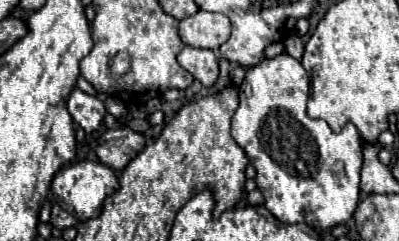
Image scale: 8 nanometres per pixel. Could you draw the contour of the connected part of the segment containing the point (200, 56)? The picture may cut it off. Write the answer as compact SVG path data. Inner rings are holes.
M184 47L178 55L178 63L194 75L204 87L212 87L218 79L218 57L210 49Z

